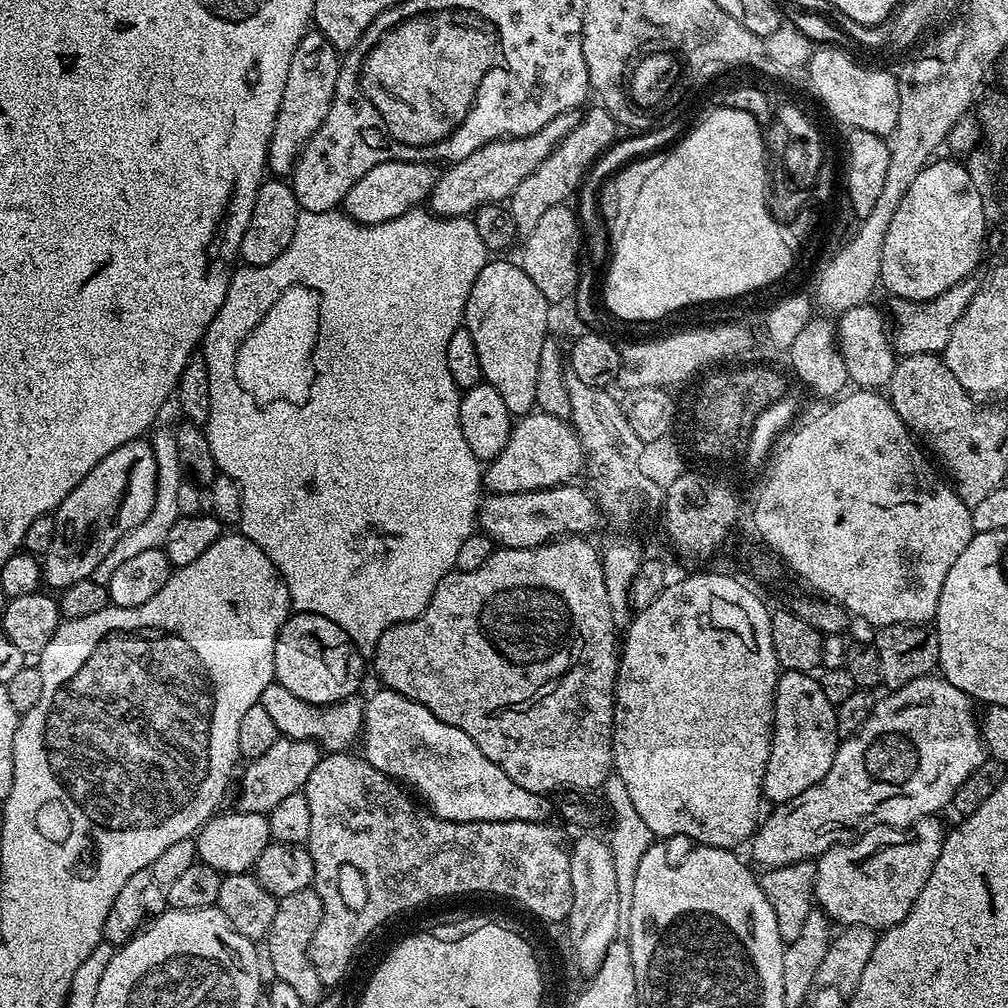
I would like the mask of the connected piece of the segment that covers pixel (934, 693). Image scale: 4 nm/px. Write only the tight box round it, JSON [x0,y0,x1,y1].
[750,674,986,870]

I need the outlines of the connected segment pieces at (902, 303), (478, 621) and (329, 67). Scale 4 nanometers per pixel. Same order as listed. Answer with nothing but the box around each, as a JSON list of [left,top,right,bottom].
[[890,278,981,357],[370,536,618,794],[267,34,341,178]]

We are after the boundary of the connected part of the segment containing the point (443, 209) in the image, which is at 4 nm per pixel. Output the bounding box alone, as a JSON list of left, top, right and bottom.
[426,111,577,217]

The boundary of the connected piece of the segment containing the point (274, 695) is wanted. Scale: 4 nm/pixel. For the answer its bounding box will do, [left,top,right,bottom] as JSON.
[260,682,364,753]

